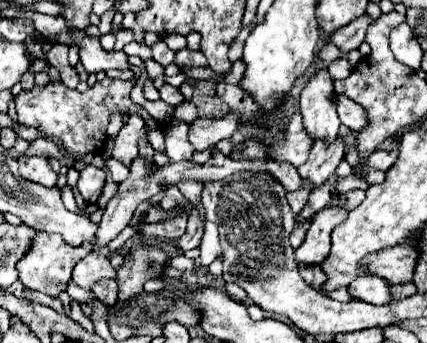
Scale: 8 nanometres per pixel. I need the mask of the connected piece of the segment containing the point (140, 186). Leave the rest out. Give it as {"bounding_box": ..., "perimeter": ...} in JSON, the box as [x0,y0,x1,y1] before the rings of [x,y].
{"bounding_box":[96,153,300,247],"perimeter":[[[216,153],[208,163],[204,165],[198,165],[194,161],[180,161],[180,163],[166,163],[166,165],[158,165],[156,161],[148,161],[146,157],[138,155],[132,165],[130,165],[130,175],[126,181],[122,181],[118,185],[118,193],[108,201],[108,205],[104,207],[104,213],[102,213],[102,221],[98,225],[98,231],[96,231],[96,247],[106,247],[112,239],[116,239],[116,235],[130,223],[132,219],[132,213],[136,211],[136,207],[144,201],[148,201],[152,195],[160,193],[164,187],[170,187],[170,185],[178,185],[182,181],[200,181],[200,183],[206,183],[206,181],[218,181],[218,179],[224,179],[236,171],[252,171],[252,169],[266,169],[268,173],[272,173],[276,179],[280,179],[288,191],[296,191],[300,189],[300,177],[298,177],[298,171],[296,167],[290,167],[290,165],[276,165],[276,161],[268,161],[268,163],[260,163],[260,161],[252,161],[252,163],[244,163],[244,161],[232,161],[228,157],[224,157],[222,153]]]}

